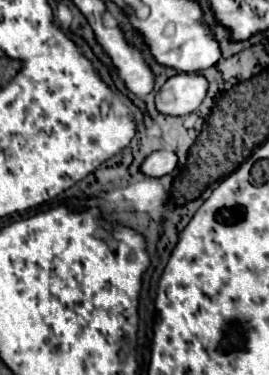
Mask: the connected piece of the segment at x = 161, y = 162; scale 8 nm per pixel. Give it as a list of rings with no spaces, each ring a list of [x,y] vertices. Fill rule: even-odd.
[[[173,150],[153,152],[153,154],[141,164],[141,170],[143,170],[147,176],[153,176],[153,178],[167,176],[167,174],[171,174],[175,168],[177,168],[177,154],[175,154]]]

